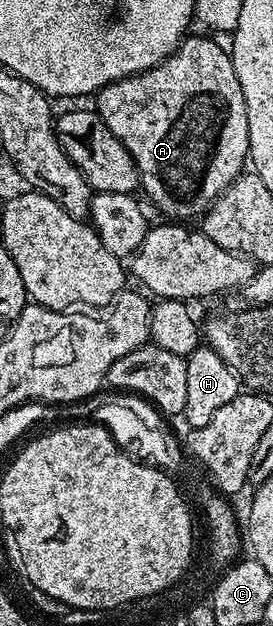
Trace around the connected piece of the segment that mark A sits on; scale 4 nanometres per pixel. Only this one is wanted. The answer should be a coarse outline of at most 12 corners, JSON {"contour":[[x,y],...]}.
{"contour":[[188,36],[94,109],[140,190],[199,219],[249,161],[231,53]]}

